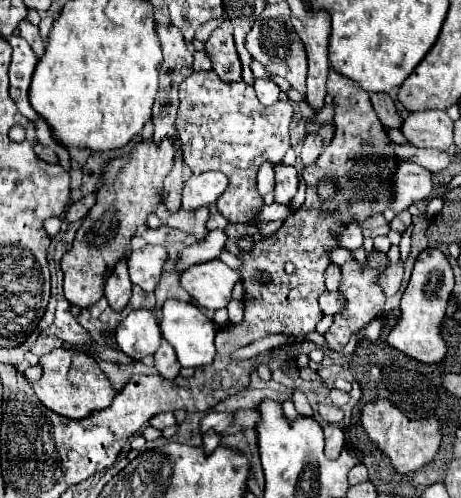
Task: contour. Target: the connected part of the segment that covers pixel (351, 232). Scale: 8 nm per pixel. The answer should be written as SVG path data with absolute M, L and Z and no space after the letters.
M350 222L346 226L342 226L342 230L338 234L334 234L334 240L338 242L340 248L348 248L348 250L354 250L354 248L360 248L362 246L362 230L358 224Z

